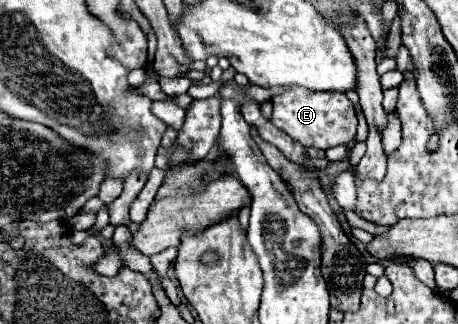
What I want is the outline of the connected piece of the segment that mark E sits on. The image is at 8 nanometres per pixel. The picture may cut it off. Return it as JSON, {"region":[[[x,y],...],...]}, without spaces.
{"region":[[[285,88],[283,94],[273,96],[273,116],[271,122],[287,132],[293,140],[303,146],[313,146],[327,150],[331,146],[349,144],[355,138],[357,114],[349,98],[341,92],[313,92],[305,88]]]}

